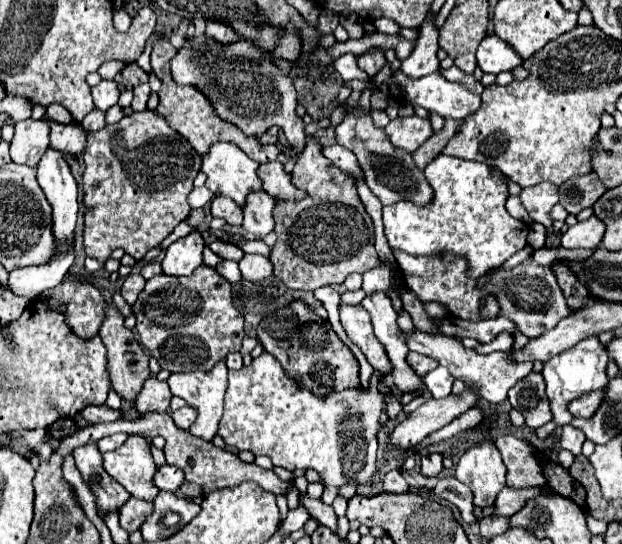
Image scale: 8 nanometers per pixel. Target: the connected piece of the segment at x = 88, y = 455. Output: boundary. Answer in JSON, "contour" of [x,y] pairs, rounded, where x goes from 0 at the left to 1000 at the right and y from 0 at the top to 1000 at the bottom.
{"contour":[[[140,816],[130,820],[117,831],[121,853],[133,875],[133,882],[143,890],[150,912],[153,912],[153,926],[156,938],[162,938],[166,945],[178,945],[188,941],[191,930],[198,930],[211,908],[185,882],[178,879],[169,860],[166,860],[166,838],[156,824],[156,816]]]}

